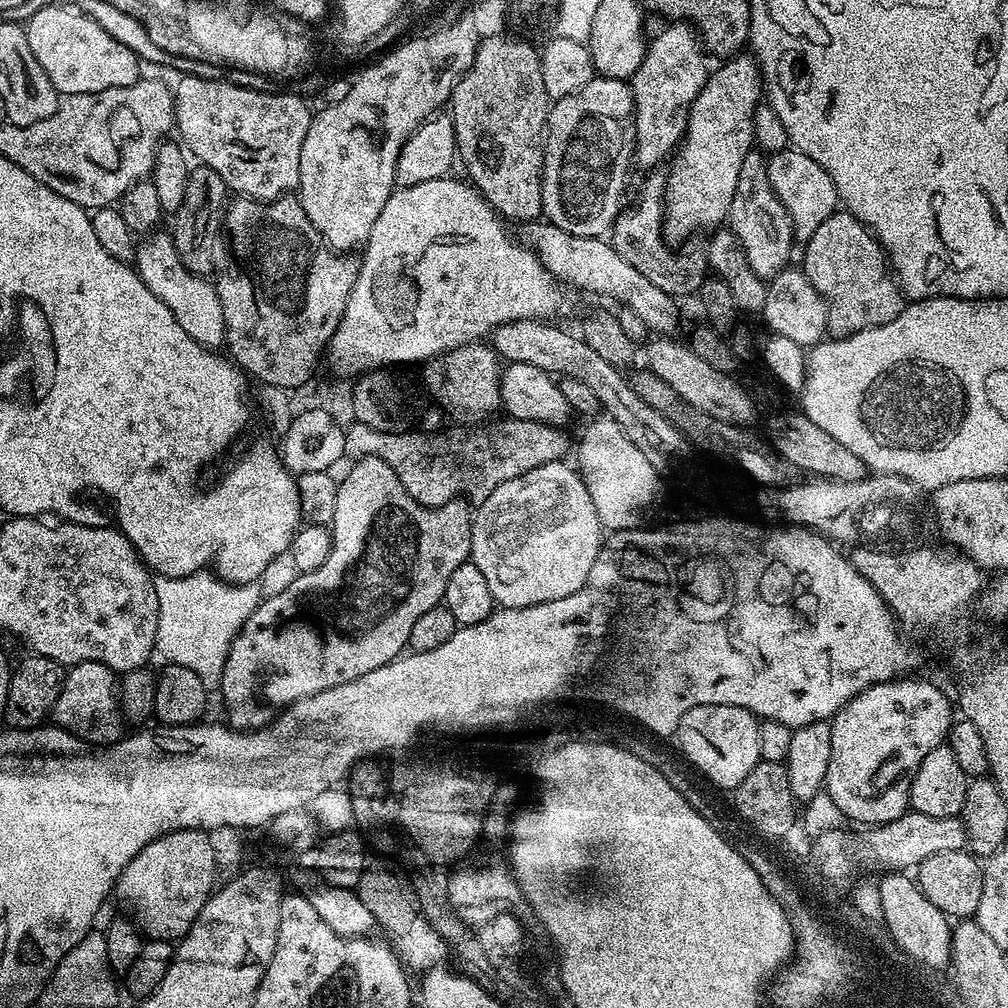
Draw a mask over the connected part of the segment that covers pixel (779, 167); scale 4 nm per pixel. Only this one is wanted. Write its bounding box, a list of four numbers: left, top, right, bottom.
[767,150,838,246]

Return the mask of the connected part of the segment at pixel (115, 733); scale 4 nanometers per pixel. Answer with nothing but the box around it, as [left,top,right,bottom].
[50,662,126,746]

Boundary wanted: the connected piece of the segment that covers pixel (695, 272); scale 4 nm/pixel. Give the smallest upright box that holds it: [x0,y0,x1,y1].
[610,170,706,294]

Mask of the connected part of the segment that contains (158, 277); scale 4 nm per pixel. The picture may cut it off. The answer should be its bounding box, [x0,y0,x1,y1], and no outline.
[134,240,225,350]

